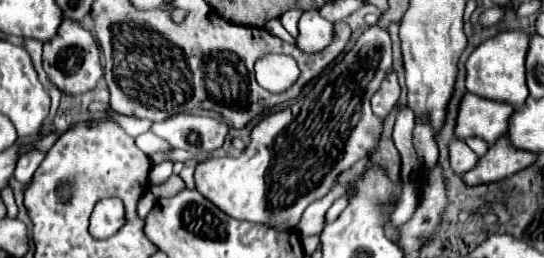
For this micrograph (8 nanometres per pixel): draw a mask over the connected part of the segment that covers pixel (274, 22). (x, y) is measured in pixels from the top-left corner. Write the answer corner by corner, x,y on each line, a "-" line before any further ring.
275,18
275,19
271,19
270,21
268,21
268,23
265,24
264,28
268,31
270,31
270,33
272,33
273,35
276,35
277,37
280,37
282,40
295,44
295,38
290,35
286,29
284,29
284,27
281,25
280,19
279,18

